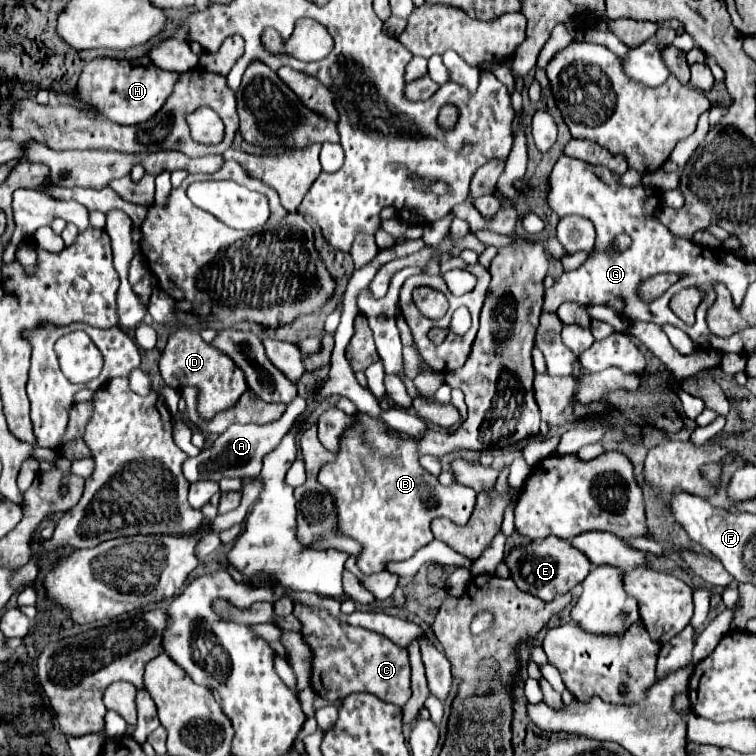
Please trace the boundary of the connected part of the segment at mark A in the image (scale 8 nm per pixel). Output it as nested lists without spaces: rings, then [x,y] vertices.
[[[297,396],[287,405],[286,411],[277,422],[265,424],[265,426],[259,426],[259,424],[233,424],[233,426],[229,426],[219,436],[219,440],[213,442],[213,446],[209,450],[203,450],[197,458],[187,458],[187,462],[183,466],[185,478],[189,478],[189,482],[197,482],[197,480],[219,482],[221,478],[251,480],[251,478],[259,476],[261,466],[263,466],[263,458],[279,446],[282,438],[305,407],[305,398]]]

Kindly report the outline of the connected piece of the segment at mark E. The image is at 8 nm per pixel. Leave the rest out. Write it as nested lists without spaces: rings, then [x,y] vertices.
[[[549,536],[543,542],[533,542],[523,548],[515,548],[505,560],[511,568],[515,584],[521,590],[531,592],[533,596],[539,596],[541,600],[551,600],[555,594],[571,592],[591,572],[589,558],[581,554],[581,550],[577,550],[571,542],[561,540],[557,536]]]

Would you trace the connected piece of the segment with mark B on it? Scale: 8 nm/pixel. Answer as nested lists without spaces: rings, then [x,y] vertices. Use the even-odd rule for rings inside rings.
[[[359,410],[355,414],[355,418],[357,418],[357,422],[343,432],[343,436],[339,440],[339,450],[335,452],[335,456],[379,456],[379,458],[335,458],[335,462],[323,464],[317,480],[333,496],[337,520],[339,520],[335,534],[349,536],[361,544],[361,554],[359,554],[359,562],[357,562],[361,574],[377,574],[377,572],[383,572],[389,562],[409,560],[419,548],[429,544],[433,540],[433,534],[429,528],[433,518],[445,516],[445,514],[455,514],[455,522],[465,524],[475,508],[477,492],[463,484],[451,484],[451,486],[439,484],[437,476],[429,474],[419,464],[419,450],[417,450],[415,438],[393,436],[391,434],[393,428],[387,422],[383,422],[381,418],[371,418]],[[357,468],[367,468],[367,470],[365,470],[365,474],[361,474]]]

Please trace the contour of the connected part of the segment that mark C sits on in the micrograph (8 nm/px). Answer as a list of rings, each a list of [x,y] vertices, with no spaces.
[[[295,604],[293,614],[303,622],[303,642],[313,654],[311,688],[315,694],[333,702],[353,692],[369,692],[395,706],[403,706],[411,698],[411,666],[405,648],[395,646],[377,632],[347,626],[323,608]]]

